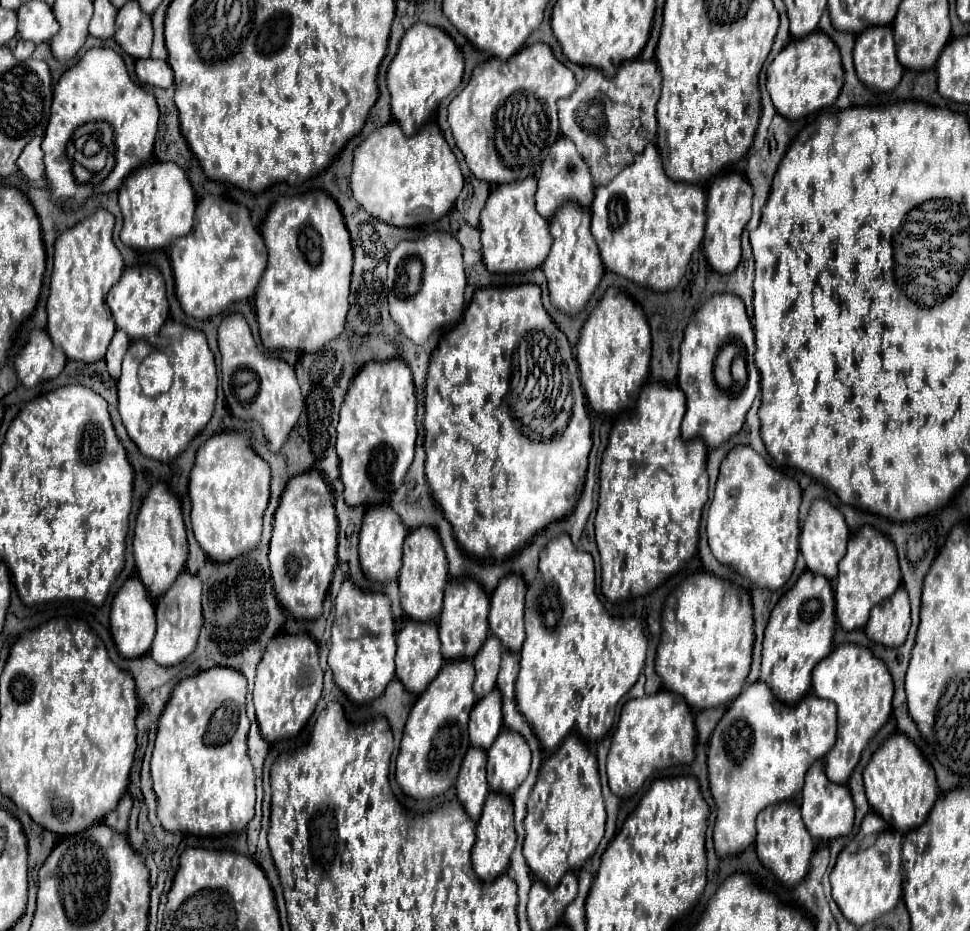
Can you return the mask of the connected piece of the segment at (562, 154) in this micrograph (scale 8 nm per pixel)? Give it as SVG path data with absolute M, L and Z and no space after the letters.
M560 137L552 145L548 157L542 161L542 173L538 179L538 193L536 193L536 211L540 213L540 217L550 221L552 215L556 213L556 209L560 209L562 205L566 205L570 201L578 203L580 207L590 209L590 205L594 201L594 181L590 175L590 165L578 153L576 145L570 139Z

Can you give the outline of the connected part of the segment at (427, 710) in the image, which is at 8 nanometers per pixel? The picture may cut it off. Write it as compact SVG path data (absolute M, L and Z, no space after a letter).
M470 659L448 661L414 703L396 757L396 781L408 797L418 801L432 799L454 785L462 759L470 747L468 717L476 703L472 683L474 665Z

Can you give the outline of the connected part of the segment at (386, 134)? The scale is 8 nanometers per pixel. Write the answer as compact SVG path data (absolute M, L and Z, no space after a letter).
M388 123L386 127L370 133L368 139L362 141L354 151L354 167L350 175L350 187L352 187L354 199L372 217L386 221L388 225L394 225L394 227L416 227L422 223L442 219L452 209L456 197L462 191L462 185L464 185L464 177L458 167L458 161L450 151L436 123L424 125L418 133L414 133L414 137L406 137L396 123Z

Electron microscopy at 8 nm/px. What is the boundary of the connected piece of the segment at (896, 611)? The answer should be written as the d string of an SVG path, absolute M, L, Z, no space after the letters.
M898 587L892 597L872 609L866 635L884 647L900 647L906 641L910 623L908 593L904 587Z

